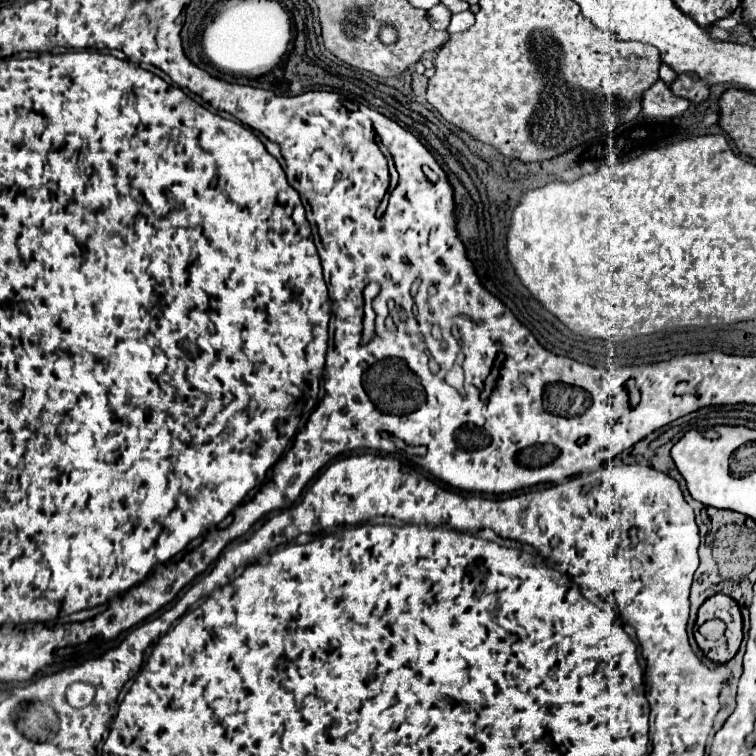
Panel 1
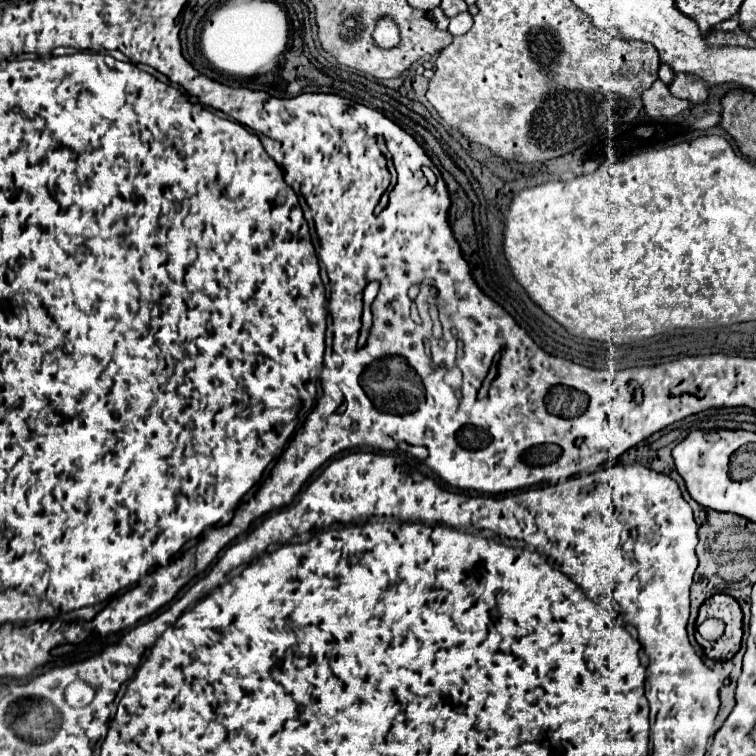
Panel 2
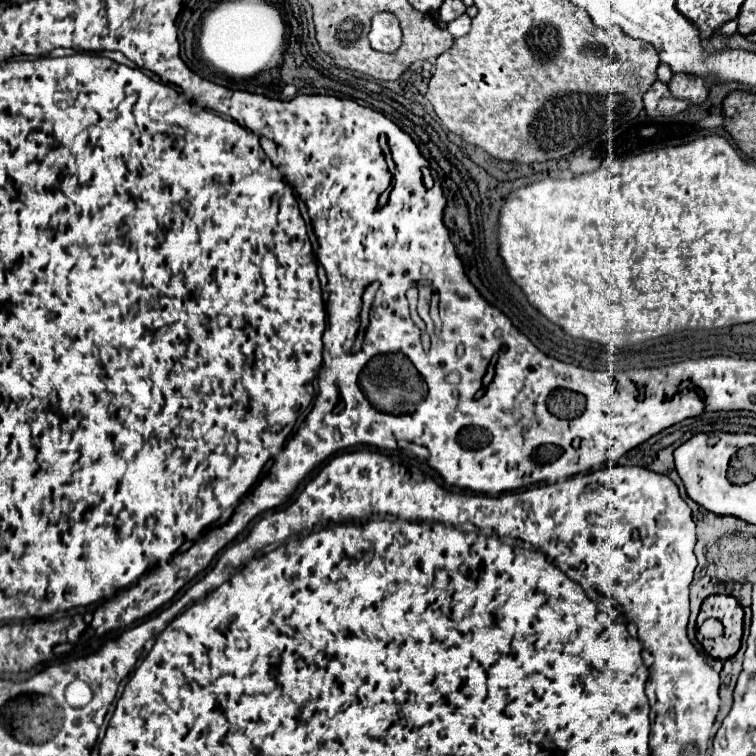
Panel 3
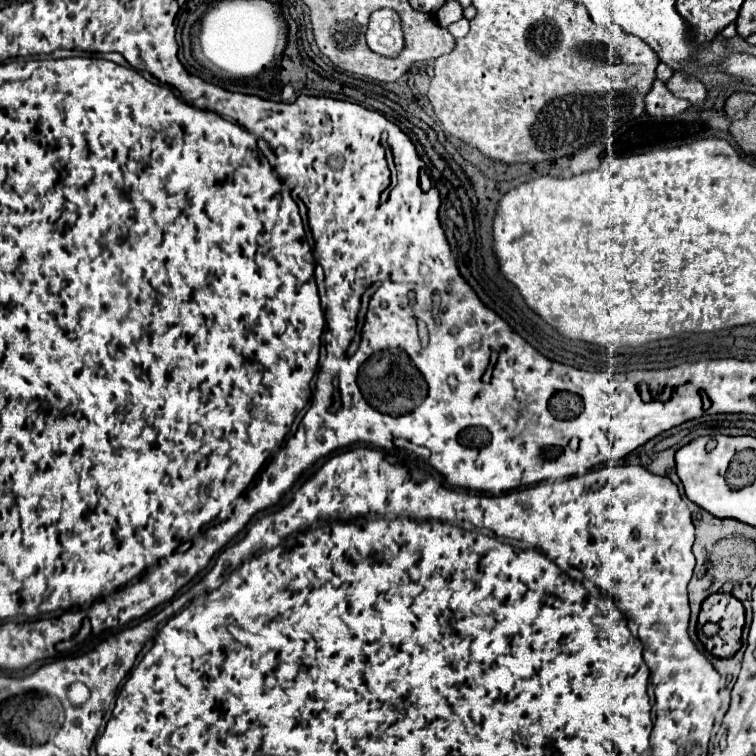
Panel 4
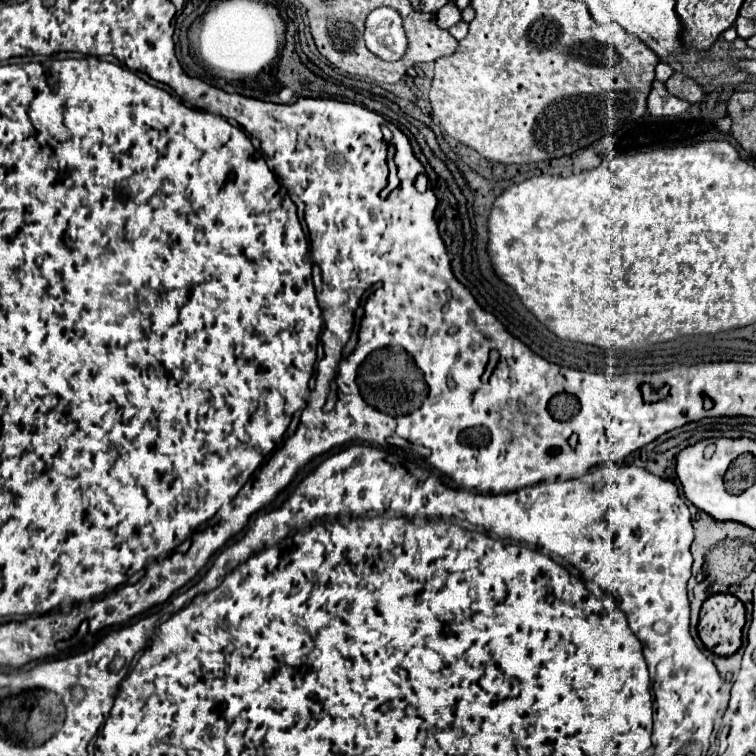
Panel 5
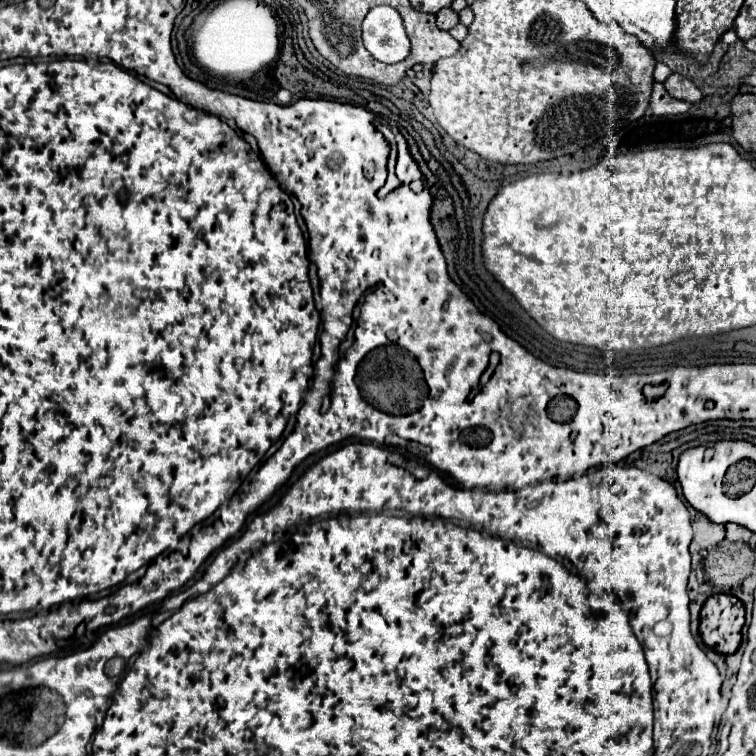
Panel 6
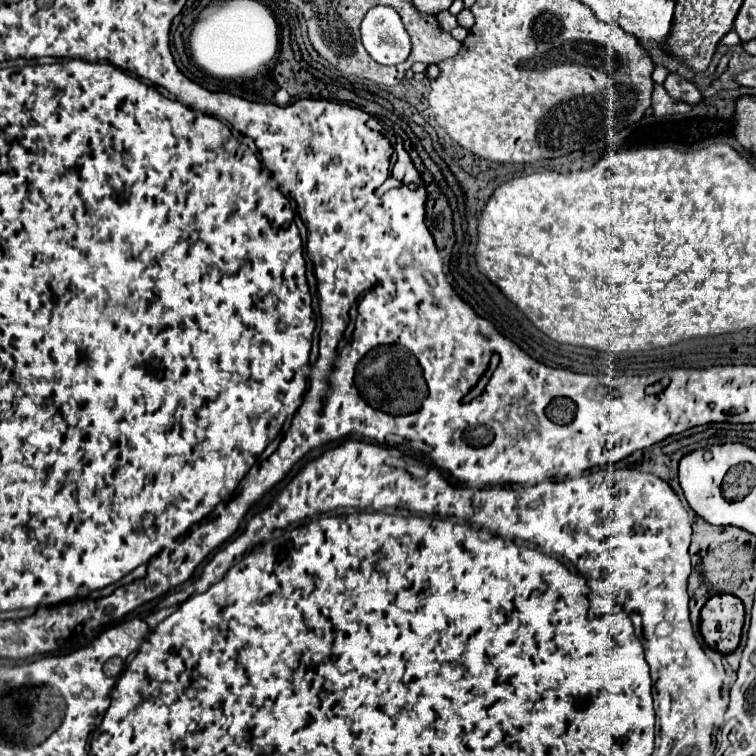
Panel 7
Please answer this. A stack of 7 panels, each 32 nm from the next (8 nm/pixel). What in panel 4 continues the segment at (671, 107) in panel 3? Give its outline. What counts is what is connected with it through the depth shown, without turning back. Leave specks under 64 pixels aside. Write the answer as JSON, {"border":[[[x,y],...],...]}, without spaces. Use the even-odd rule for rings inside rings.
{"border":[[[660,80],[654,82],[654,86],[652,86],[650,92],[646,94],[644,102],[646,102],[646,112],[648,112],[650,116],[656,116],[656,118],[676,116],[676,114],[684,112],[684,110],[690,106],[688,100],[676,98],[676,96],[666,88],[666,84],[660,82]]]}

